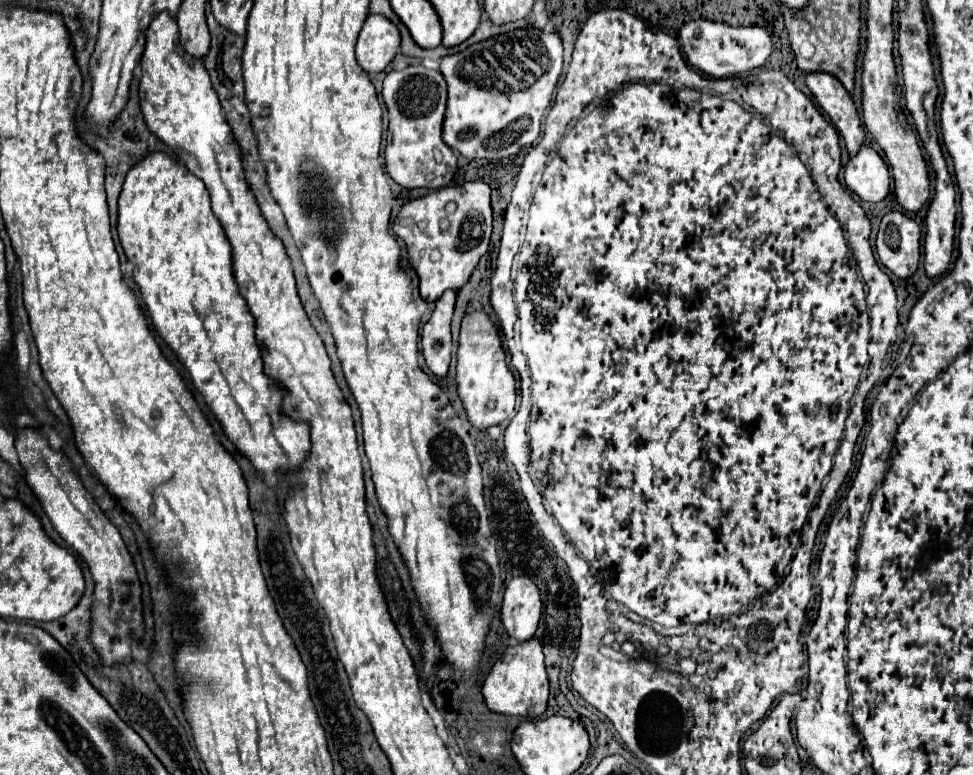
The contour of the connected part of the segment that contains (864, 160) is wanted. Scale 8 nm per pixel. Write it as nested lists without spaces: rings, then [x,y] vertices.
[[[864,146],[844,168],[846,186],[864,202],[880,202],[888,196],[890,172],[872,148]]]

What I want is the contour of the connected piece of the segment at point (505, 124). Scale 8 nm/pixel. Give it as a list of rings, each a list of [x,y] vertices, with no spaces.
[[[518,28],[518,30],[512,30],[512,32],[500,34],[500,36],[488,38],[484,42],[472,44],[472,46],[468,46],[466,50],[462,50],[458,54],[444,56],[440,60],[440,72],[442,72],[442,76],[444,76],[446,84],[448,84],[448,104],[446,104],[446,116],[444,116],[444,126],[442,126],[442,140],[444,140],[444,144],[448,144],[452,150],[456,150],[458,154],[462,154],[468,160],[488,160],[488,162],[496,162],[496,160],[510,158],[510,156],[518,154],[520,148],[530,146],[540,136],[540,120],[542,120],[542,114],[548,108],[548,104],[552,100],[552,92],[554,92],[554,88],[558,84],[558,78],[562,74],[562,40],[560,40],[560,36],[556,32],[548,34],[548,32],[542,32],[538,28]]]

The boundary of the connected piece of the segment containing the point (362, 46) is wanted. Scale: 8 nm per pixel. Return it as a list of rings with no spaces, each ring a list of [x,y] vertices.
[[[370,14],[356,40],[356,60],[370,72],[382,72],[400,48],[398,28],[384,16]]]

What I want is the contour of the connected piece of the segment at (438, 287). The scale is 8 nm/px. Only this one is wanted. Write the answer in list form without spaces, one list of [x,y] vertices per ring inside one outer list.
[[[466,182],[410,200],[398,212],[392,230],[406,244],[408,264],[420,280],[420,296],[426,302],[436,302],[446,290],[458,292],[470,280],[480,258],[488,252],[492,232],[490,186],[484,182]]]

